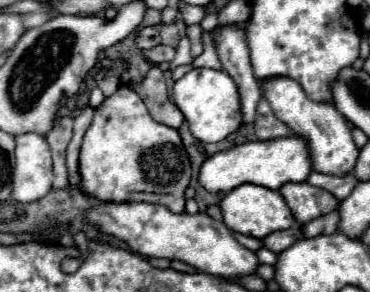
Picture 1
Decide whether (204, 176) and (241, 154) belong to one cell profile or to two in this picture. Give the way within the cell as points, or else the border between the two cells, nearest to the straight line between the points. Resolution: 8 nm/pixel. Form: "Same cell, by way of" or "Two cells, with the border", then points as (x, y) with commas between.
Same cell, by way of (223, 174)

